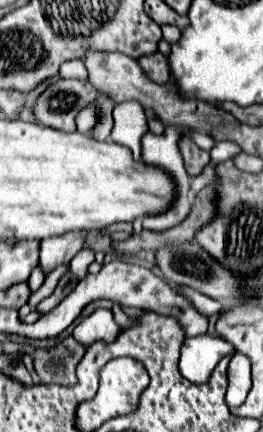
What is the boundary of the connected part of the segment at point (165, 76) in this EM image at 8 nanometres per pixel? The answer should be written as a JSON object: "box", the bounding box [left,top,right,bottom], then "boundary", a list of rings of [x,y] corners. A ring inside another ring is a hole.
{"box":[139,54,169,84],"boundary":[[[153,54],[153,56],[145,56],[139,60],[143,72],[157,84],[165,84],[169,80],[169,62],[163,54]]]}

